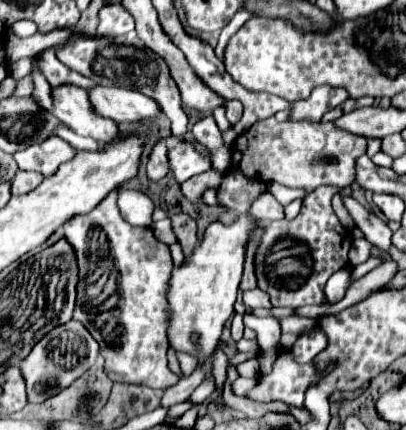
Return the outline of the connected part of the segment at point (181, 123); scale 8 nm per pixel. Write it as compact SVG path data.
M159 61L159 65L163 67L161 73L157 75L155 81L155 89L147 91L151 93L153 99L157 99L157 105L161 107L161 113L165 113L171 119L171 127L173 127L173 137L177 137L179 141L189 143L191 141L191 133L187 129L187 115L181 109L181 97L177 91L177 85L173 83L173 79L169 79L169 71L165 67L165 61Z

